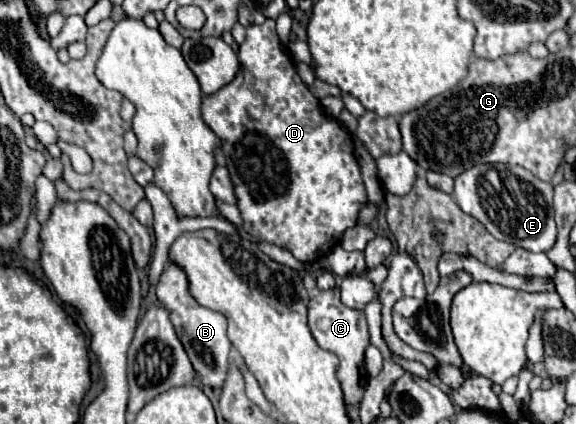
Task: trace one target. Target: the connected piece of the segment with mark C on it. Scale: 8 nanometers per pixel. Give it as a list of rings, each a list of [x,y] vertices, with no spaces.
[[[324,290],[312,296],[310,300],[310,310],[308,310],[308,324],[312,330],[314,340],[318,342],[320,348],[332,350],[340,358],[340,368],[338,368],[338,380],[344,390],[344,400],[346,404],[358,404],[364,396],[366,384],[368,384],[368,372],[364,366],[364,350],[370,344],[370,334],[368,334],[368,324],[366,316],[362,310],[346,308],[340,302],[340,290]]]

